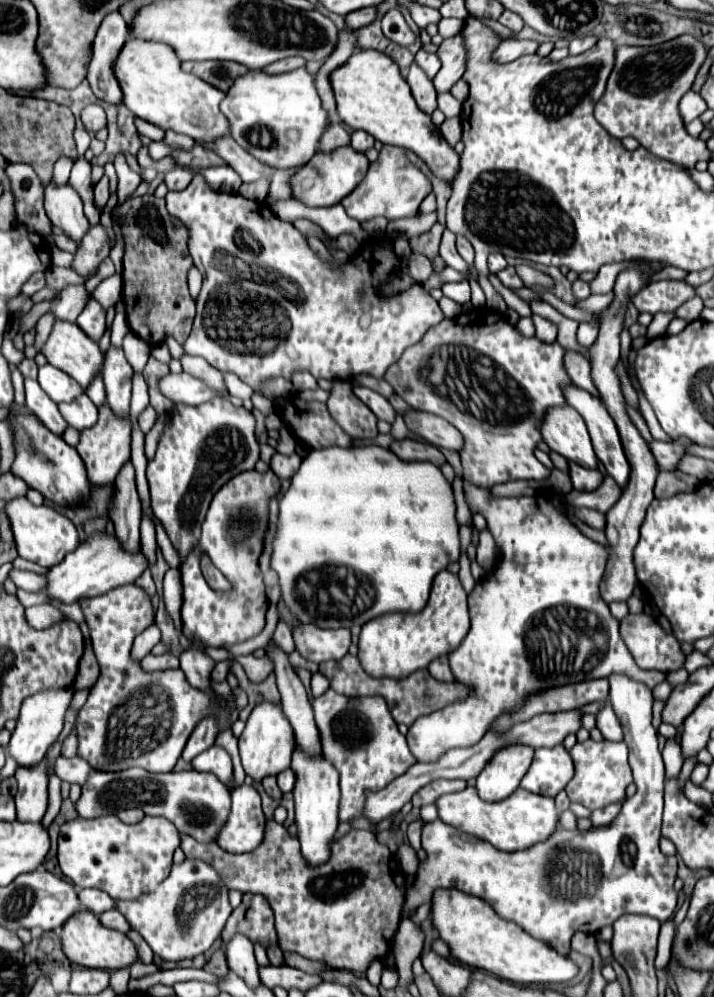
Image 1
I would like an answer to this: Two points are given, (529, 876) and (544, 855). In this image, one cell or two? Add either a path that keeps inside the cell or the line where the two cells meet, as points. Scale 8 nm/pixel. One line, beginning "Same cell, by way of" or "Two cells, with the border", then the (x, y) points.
Same cell, by way of (537, 866)

